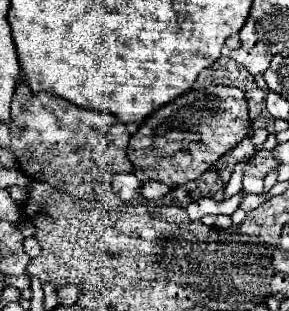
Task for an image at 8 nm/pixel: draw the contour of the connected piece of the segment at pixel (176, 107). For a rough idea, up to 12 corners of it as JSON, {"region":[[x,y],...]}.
{"region":[[244,92],[154,112],[126,152],[140,182],[196,180],[250,134]]}

